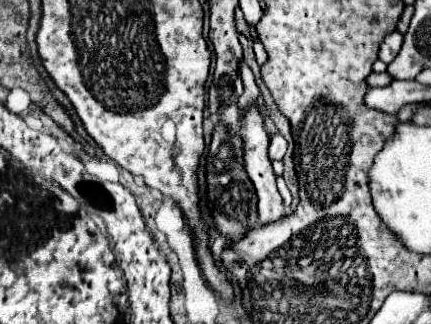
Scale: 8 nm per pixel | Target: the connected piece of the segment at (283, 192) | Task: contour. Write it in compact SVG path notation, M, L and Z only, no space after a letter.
M282 176L277 177L277 188L279 190L279 193L281 197L283 198L283 202L285 205L285 211L287 211L287 215L290 215L293 213L292 209L290 208L290 205L292 203L292 195L291 192L289 191L285 180Z

